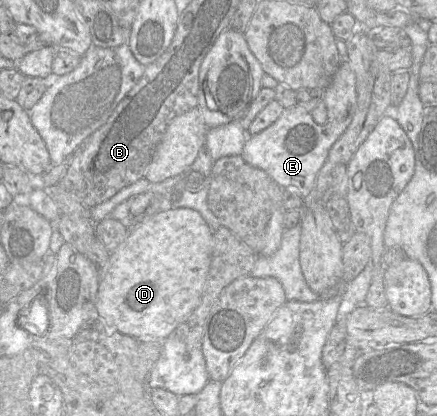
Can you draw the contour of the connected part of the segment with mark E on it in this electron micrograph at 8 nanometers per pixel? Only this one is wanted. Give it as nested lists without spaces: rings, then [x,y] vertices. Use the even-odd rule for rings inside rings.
[[[348,60],[341,61],[324,90],[322,101],[327,108],[328,118],[325,124],[317,124],[311,113],[302,107],[284,109],[281,116],[268,128],[256,135],[248,134],[242,153],[248,164],[265,171],[281,188],[295,191],[303,199],[314,188],[317,174],[331,147],[345,132],[356,110],[356,76]]]

